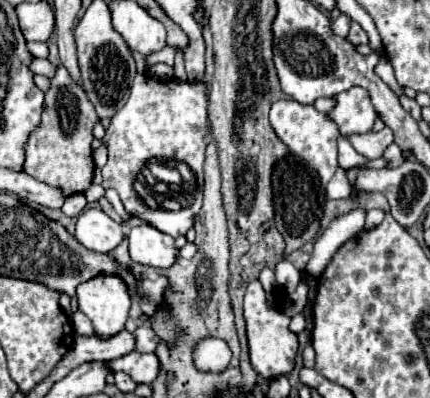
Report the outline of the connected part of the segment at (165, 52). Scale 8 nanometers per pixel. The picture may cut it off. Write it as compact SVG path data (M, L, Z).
M166 46L161 51L155 52L153 55L149 55L149 57L145 57L145 63L147 63L147 67L151 67L151 65L155 65L155 63L166 63L173 67L174 57L175 49Z

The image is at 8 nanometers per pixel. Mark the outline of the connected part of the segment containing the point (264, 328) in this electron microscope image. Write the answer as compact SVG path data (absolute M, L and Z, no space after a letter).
M253 281L245 293L245 321L247 321L247 339L249 339L249 353L251 365L263 379L275 379L279 375L291 373L297 357L297 335L289 331L289 317L283 313L281 307L283 295L277 293L277 305L267 307L265 291L259 281Z

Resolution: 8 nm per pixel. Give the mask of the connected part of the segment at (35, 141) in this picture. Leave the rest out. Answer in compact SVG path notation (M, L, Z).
M57 67L55 77L51 79L51 89L45 93L41 125L27 143L25 173L41 183L63 189L65 195L83 193L91 185L91 175L95 169L91 157L91 131L95 121L99 121L99 117L83 87L71 81L65 67Z

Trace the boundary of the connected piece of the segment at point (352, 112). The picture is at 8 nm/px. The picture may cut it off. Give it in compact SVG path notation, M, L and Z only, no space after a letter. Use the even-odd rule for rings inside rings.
M351 87L335 95L335 99L337 99L337 107L329 113L329 117L339 125L341 135L349 137L351 133L371 131L373 119L377 119L377 113L369 99L367 89Z

